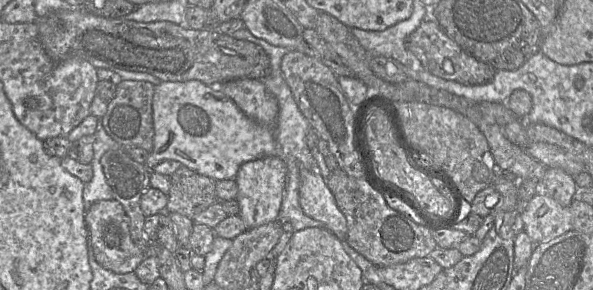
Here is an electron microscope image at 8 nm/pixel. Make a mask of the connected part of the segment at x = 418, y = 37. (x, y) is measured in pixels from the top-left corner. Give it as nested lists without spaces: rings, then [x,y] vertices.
[[[431,17],[426,18],[406,38],[405,46],[420,62],[422,69],[444,80],[464,85],[483,85],[491,82],[497,71],[490,64],[477,60],[464,51],[455,41],[446,35],[439,24]]]

